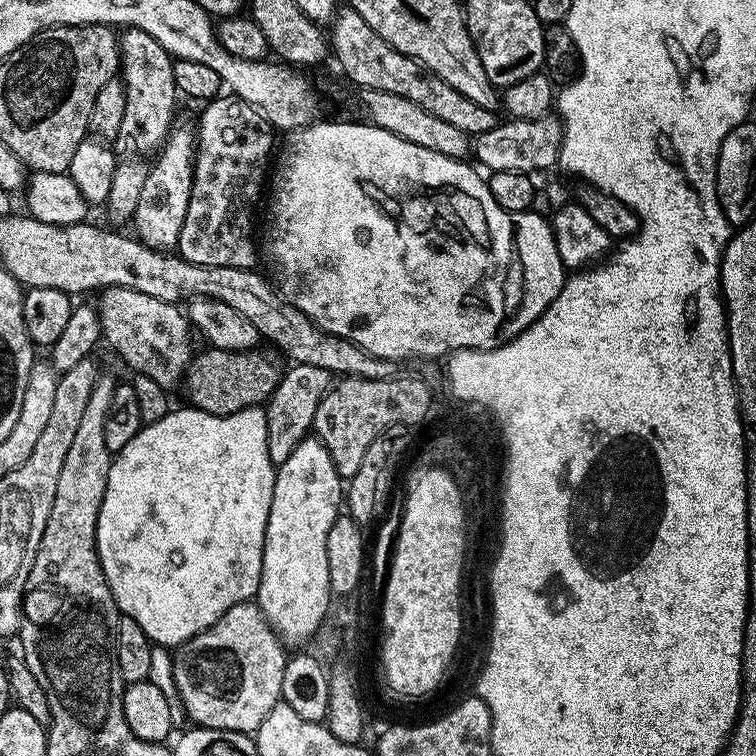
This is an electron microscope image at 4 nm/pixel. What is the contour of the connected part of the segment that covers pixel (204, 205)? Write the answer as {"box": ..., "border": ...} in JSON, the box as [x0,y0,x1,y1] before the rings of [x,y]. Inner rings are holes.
{"box":[178,94,274,267],"border":[[[221,94],[207,101],[200,112],[200,124],[196,130],[196,161],[194,182],[190,190],[190,206],[186,206],[186,218],[182,222],[182,234],[178,245],[179,255],[192,264],[202,266],[253,267],[258,260],[258,244],[252,241],[252,215],[260,200],[260,191],[265,191],[266,177],[270,172],[272,156],[272,135],[274,129],[265,122],[245,100],[231,94]]]}

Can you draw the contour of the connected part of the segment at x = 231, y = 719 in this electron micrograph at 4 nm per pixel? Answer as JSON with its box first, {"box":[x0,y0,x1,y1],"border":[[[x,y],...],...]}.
{"box":[172,602,288,734],"border":[[[254,602],[230,606],[230,610],[226,610],[218,622],[214,622],[214,626],[180,645],[173,656],[176,657],[172,660],[172,680],[184,703],[184,712],[192,719],[193,725],[252,734],[262,726],[266,714],[281,703],[282,674],[288,665],[286,648]]]}

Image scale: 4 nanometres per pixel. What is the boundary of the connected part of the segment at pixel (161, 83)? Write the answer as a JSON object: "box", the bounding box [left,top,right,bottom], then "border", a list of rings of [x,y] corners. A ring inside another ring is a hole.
{"box":[114,28,178,158],"border":[[[124,28],[119,33],[120,66],[124,81],[124,93],[126,94],[126,115],[122,118],[122,130],[118,130],[114,141],[114,148],[124,158],[144,158],[147,152],[155,153],[167,140],[170,127],[173,125],[172,114],[176,110],[178,93],[174,82],[174,70],[172,69],[173,57],[150,34],[146,34],[137,28]]]}

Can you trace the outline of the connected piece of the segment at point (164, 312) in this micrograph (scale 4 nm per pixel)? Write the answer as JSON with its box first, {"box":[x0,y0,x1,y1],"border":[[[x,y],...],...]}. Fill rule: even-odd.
{"box":[98,288,194,390],"border":[[[105,288],[99,296],[98,311],[103,343],[105,345],[108,343],[133,368],[131,370],[133,373],[154,378],[154,382],[158,382],[158,386],[165,390],[172,390],[175,384],[177,387],[183,381],[184,373],[188,371],[194,355],[192,349],[194,332],[185,309],[179,303],[162,302],[158,298],[150,298],[150,294],[142,294],[129,288]]]}

